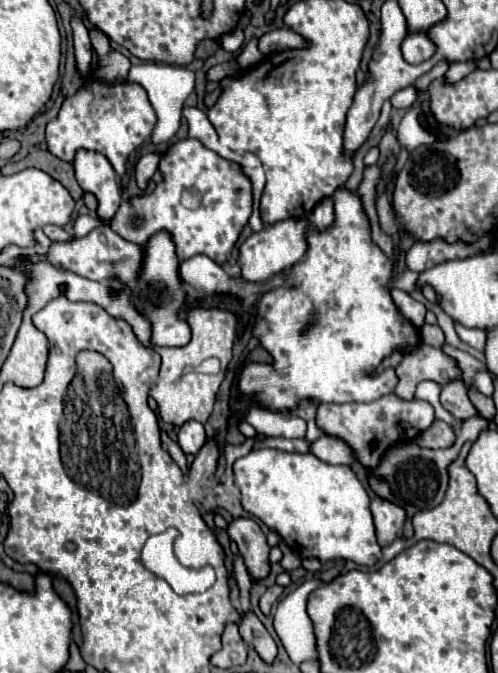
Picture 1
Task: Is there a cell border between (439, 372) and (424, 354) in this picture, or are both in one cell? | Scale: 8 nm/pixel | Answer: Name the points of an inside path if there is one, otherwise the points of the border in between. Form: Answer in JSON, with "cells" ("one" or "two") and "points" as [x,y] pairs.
{"cells":"one","points":[[432,362]]}

